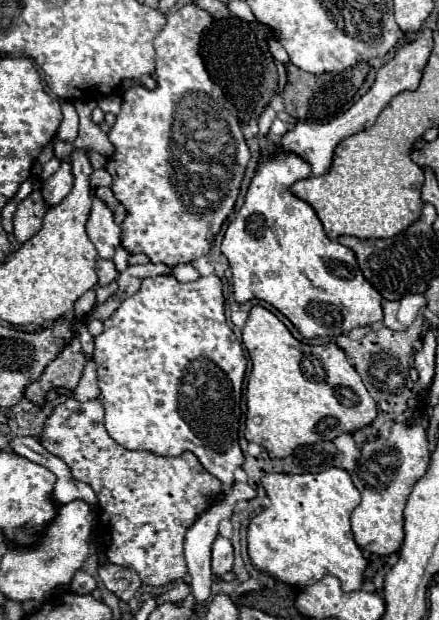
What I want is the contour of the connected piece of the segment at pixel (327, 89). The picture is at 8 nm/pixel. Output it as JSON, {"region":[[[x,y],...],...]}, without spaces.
{"region":[[[359,62],[357,66],[353,68],[347,68],[343,72],[337,72],[337,74],[309,74],[309,72],[301,72],[299,68],[295,68],[293,64],[287,66],[289,70],[289,82],[285,86],[285,92],[283,92],[283,98],[285,98],[285,110],[289,116],[297,118],[297,120],[309,120],[309,122],[325,122],[325,120],[331,120],[331,117],[335,117],[341,112],[345,112],[349,106],[347,102],[353,100],[353,96],[357,94],[357,90],[361,88],[367,72],[369,72],[369,64],[367,62]]]}

